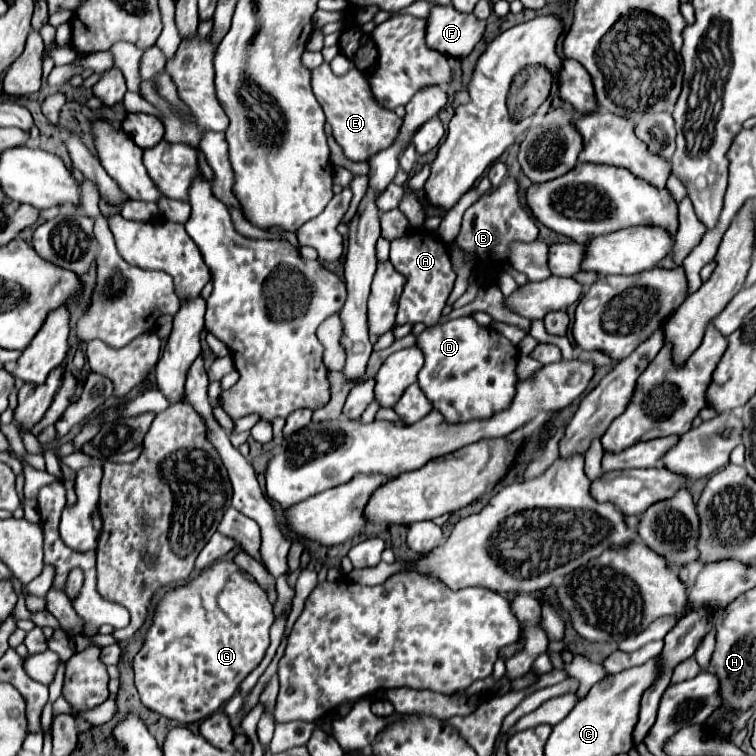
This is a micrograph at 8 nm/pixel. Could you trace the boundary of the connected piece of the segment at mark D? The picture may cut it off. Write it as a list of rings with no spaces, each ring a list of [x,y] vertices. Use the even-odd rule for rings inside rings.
[[[472,316],[454,318],[448,322],[436,324],[432,328],[426,328],[418,336],[418,348],[424,354],[424,366],[418,374],[420,388],[428,396],[428,400],[434,402],[434,408],[440,410],[448,422],[468,422],[472,418],[490,418],[494,412],[500,412],[506,406],[510,406],[516,394],[514,368],[518,362],[518,348],[512,346],[512,342],[506,340],[502,334],[498,334],[494,328],[480,326]]]

